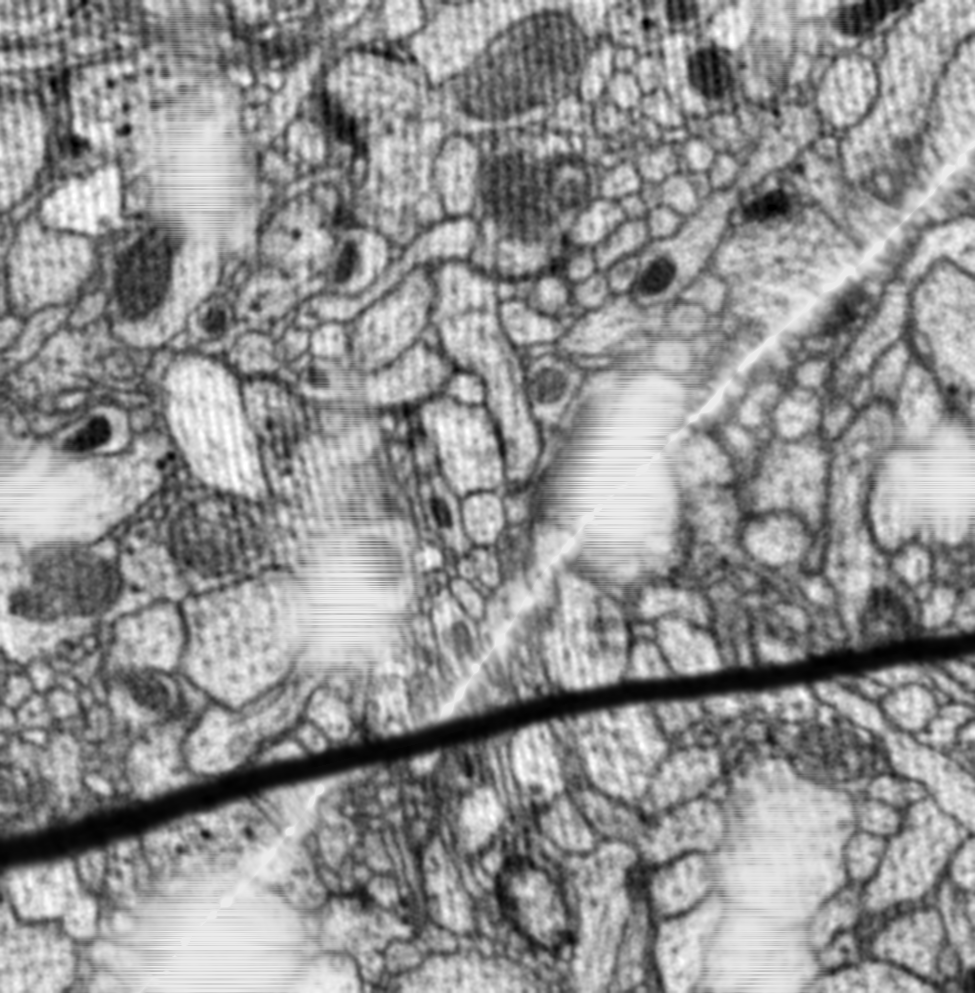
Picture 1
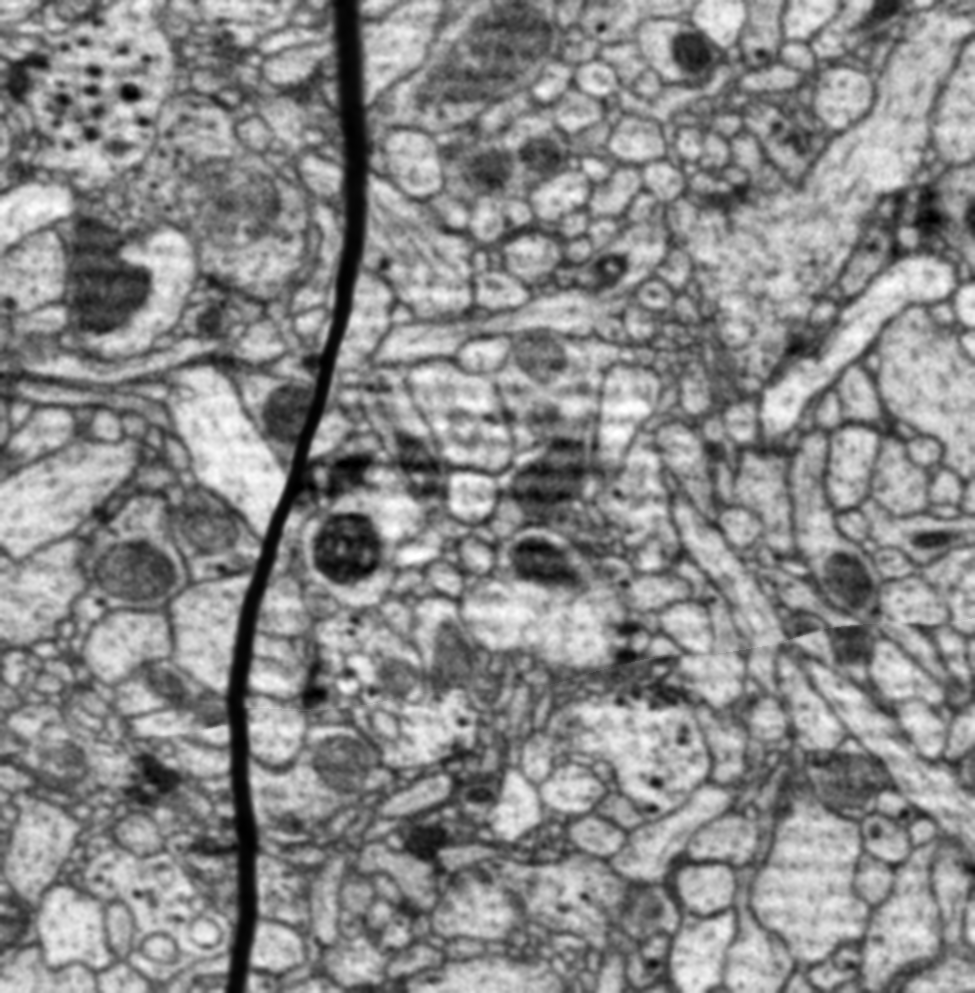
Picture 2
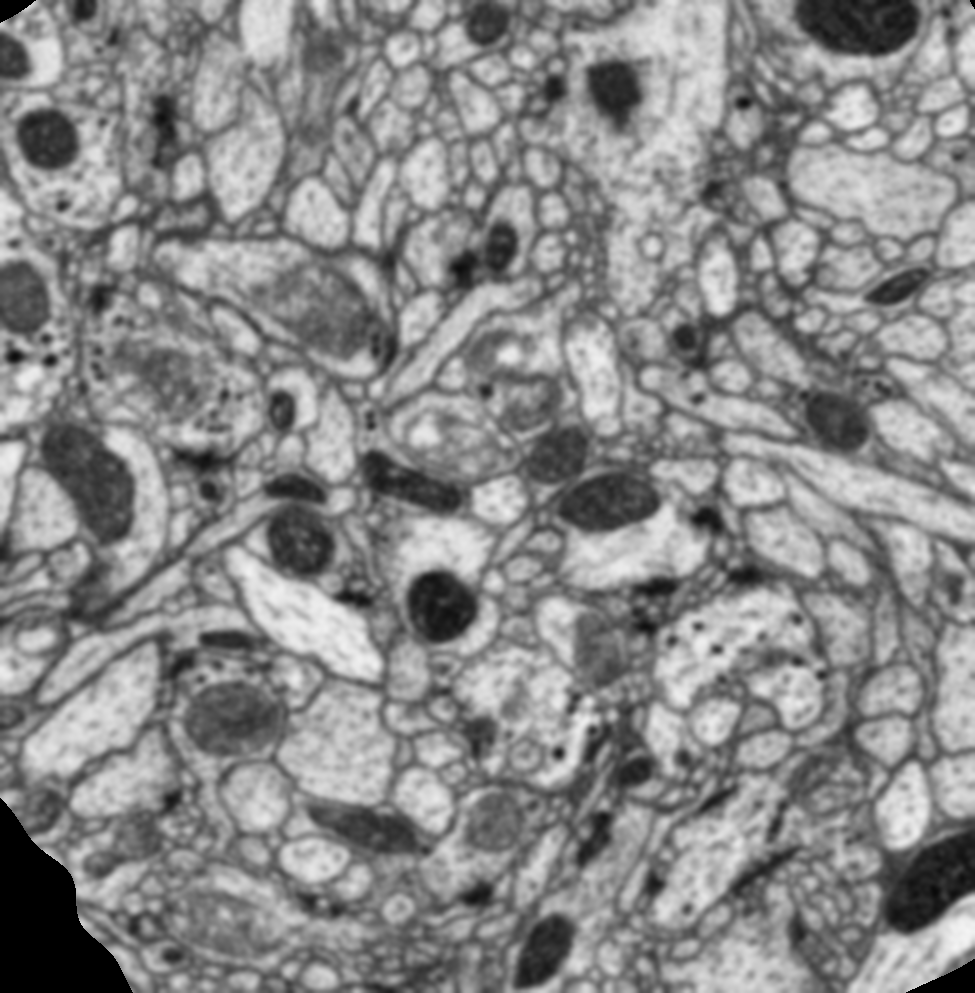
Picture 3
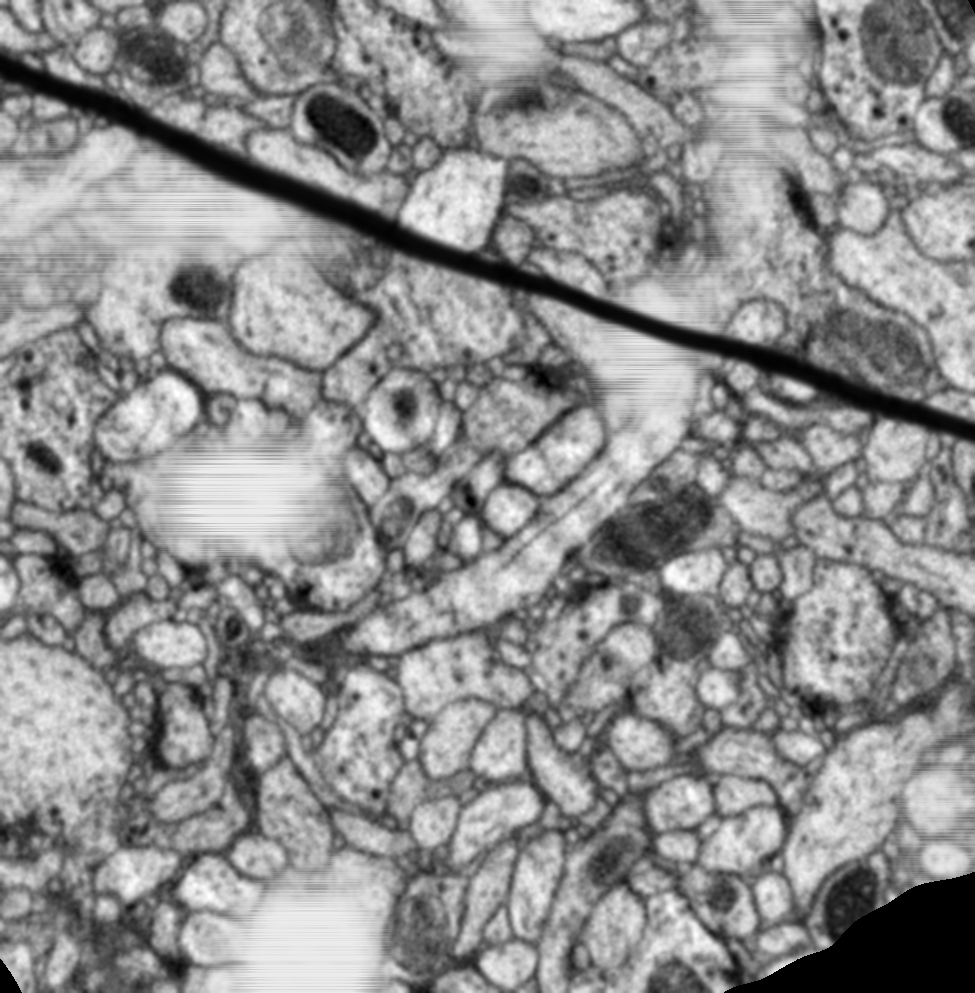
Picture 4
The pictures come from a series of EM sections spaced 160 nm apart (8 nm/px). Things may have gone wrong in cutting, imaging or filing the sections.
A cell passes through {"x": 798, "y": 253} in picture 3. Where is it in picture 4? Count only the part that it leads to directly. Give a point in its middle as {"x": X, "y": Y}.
{"x": 682, "y": 803}

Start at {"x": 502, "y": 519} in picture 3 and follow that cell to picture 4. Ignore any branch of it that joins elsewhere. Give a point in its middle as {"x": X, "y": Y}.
{"x": 508, "y": 508}

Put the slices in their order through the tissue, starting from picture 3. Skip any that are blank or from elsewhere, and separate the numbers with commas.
3, 2, 1, 4

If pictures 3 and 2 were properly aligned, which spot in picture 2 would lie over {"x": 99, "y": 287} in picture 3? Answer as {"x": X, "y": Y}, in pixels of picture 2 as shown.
{"x": 210, "y": 99}

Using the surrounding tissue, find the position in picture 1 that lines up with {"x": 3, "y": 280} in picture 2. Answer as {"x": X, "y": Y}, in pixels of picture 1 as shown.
{"x": 28, "y": 289}

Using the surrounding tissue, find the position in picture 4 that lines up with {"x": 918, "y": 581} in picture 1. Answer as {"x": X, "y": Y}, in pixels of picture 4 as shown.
{"x": 657, "y": 859}

